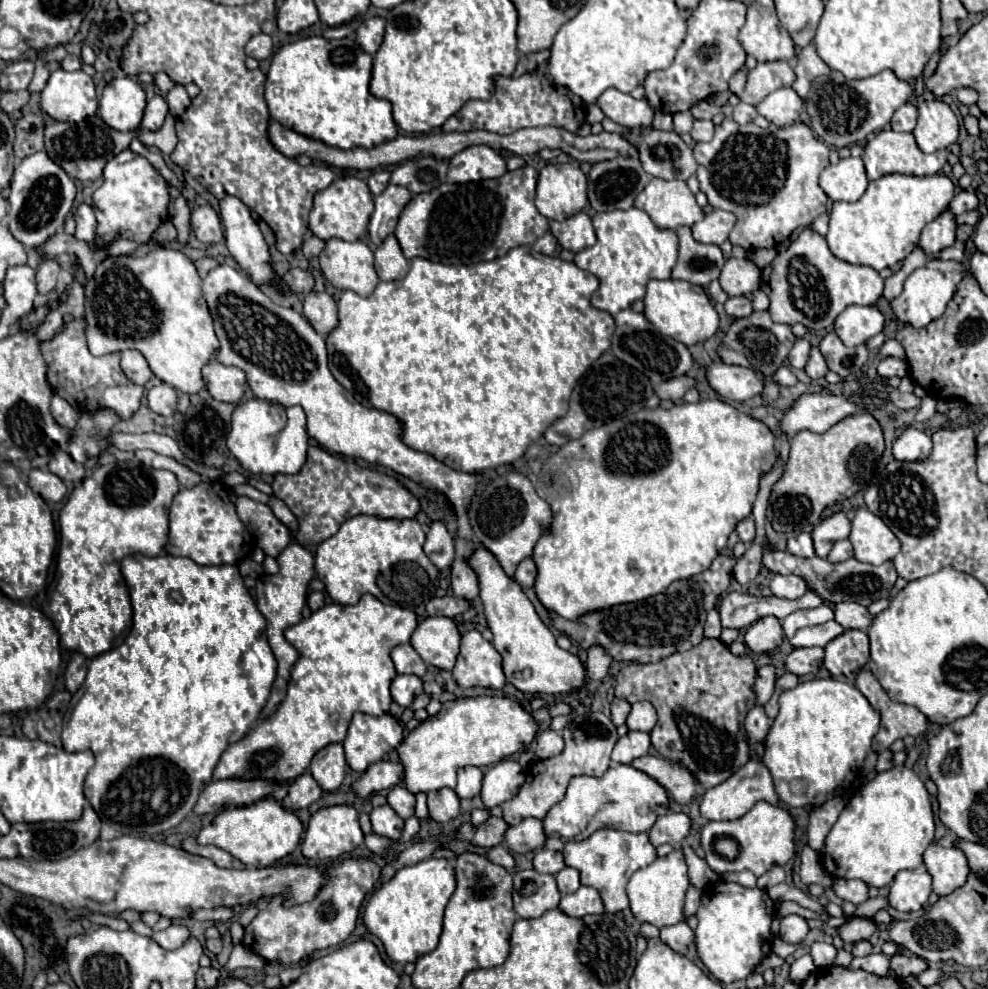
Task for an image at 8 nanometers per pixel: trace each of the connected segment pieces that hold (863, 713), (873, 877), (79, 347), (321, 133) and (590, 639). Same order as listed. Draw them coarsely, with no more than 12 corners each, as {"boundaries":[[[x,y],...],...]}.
{"boundaries":[[[834,678],[780,696],[762,762],[788,806],[848,788],[880,714]],[[906,766],[846,804],[826,872],[888,886],[924,864],[932,800]],[[86,322],[42,342],[52,390],[82,412],[128,420],[144,386],[118,352],[90,354]],[[350,40],[282,46],[266,104],[282,126],[350,150],[398,136]],[[736,558],[634,604],[576,622],[548,610],[580,646],[658,662],[702,642]]]}

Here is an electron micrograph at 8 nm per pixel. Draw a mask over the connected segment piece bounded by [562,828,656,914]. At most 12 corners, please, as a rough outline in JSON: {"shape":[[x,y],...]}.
{"shape":[[596,830],[566,842],[566,866],[600,892],[606,912],[630,904],[626,884],[656,860],[646,832]]}

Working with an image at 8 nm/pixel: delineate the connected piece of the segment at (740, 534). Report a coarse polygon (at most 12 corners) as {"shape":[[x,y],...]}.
{"shape":[[742,520],[728,540],[728,550],[736,542],[750,544],[754,540],[754,520]]}

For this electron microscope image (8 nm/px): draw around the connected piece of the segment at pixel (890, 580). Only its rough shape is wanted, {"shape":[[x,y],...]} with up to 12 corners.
{"shape":[[764,552],[770,572],[798,574],[826,602],[870,606],[888,598],[898,578],[880,566],[848,558],[798,558]]}

